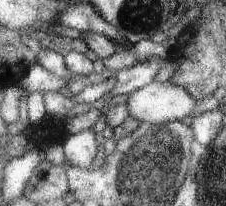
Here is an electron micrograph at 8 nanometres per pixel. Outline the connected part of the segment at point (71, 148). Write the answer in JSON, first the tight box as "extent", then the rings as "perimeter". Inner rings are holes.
{"extent":[61,129,96,169],"perimeter":[[[84,129],[61,141],[64,154],[63,163],[68,163],[78,169],[86,169],[96,157],[96,129]]]}

